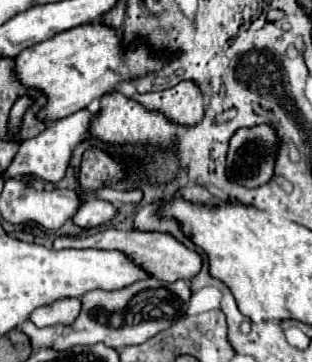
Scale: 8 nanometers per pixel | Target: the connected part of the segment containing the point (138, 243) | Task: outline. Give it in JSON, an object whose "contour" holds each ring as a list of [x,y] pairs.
{"contour":[[[104,229],[92,237],[84,239],[70,239],[70,237],[56,237],[54,239],[54,249],[66,249],[66,247],[96,247],[96,249],[118,249],[124,251],[128,257],[134,259],[140,267],[144,267],[152,277],[162,279],[166,283],[184,279],[190,281],[200,273],[202,267],[202,257],[196,251],[186,249],[180,241],[176,241],[170,233],[160,233],[160,231],[120,231],[120,229]]]}

